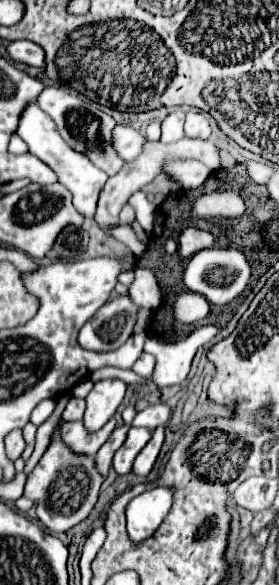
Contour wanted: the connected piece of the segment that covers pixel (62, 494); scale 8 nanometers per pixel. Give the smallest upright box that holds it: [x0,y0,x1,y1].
[24,431,102,533]

